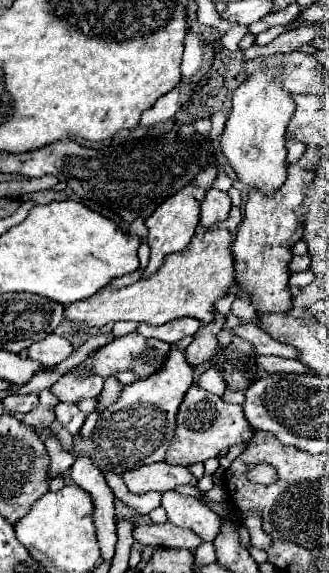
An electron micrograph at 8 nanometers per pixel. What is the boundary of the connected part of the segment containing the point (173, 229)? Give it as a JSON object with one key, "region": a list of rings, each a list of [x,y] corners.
{"region":[[[188,186],[186,190],[174,194],[174,198],[168,198],[164,200],[158,210],[146,218],[146,228],[148,228],[148,246],[150,246],[150,262],[142,274],[142,278],[150,278],[154,276],[162,264],[164,264],[164,258],[172,252],[180,252],[184,250],[184,246],[188,246],[190,238],[194,236],[196,232],[196,226],[198,226],[198,206],[200,206],[200,200],[204,198],[204,190],[200,188],[194,188],[194,186]]]}

